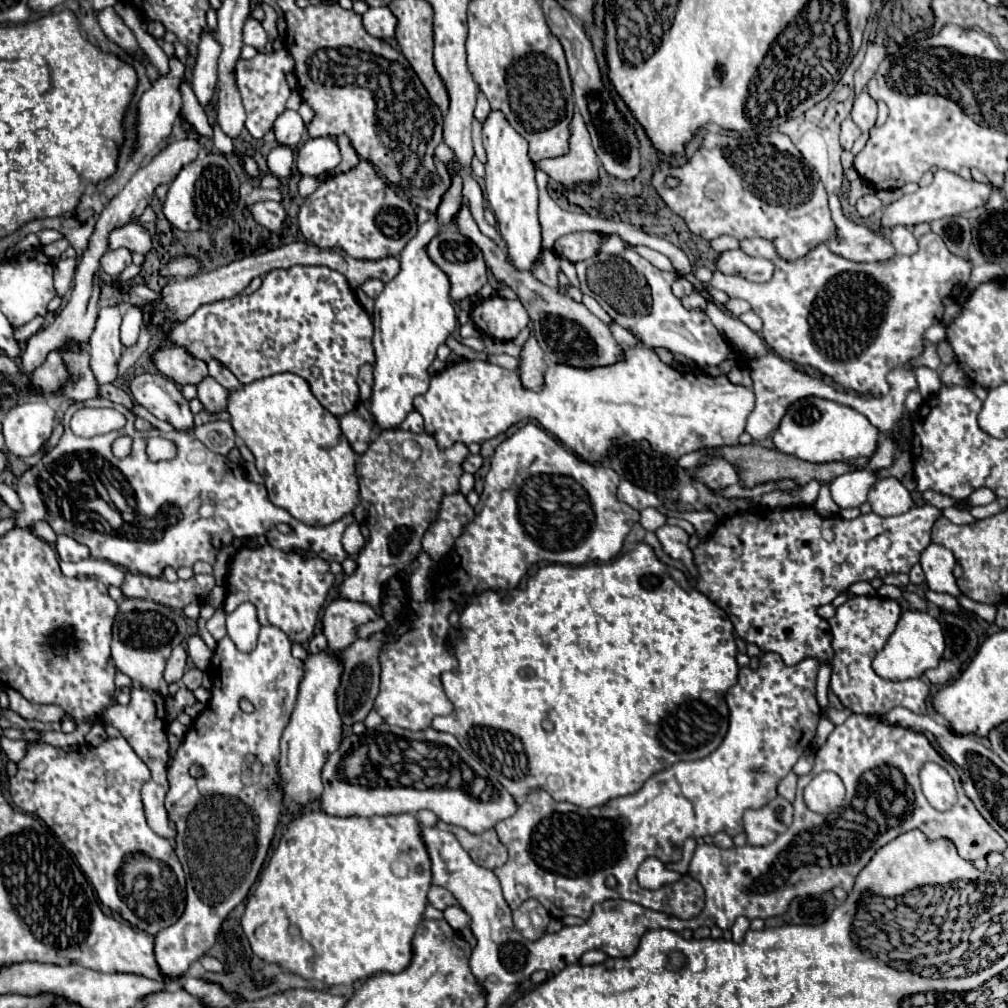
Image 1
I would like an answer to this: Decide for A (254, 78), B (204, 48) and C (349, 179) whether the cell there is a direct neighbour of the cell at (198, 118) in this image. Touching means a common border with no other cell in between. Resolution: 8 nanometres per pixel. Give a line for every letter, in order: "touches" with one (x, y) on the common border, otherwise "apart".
A: apart
B: touches (196, 96)
C: apart

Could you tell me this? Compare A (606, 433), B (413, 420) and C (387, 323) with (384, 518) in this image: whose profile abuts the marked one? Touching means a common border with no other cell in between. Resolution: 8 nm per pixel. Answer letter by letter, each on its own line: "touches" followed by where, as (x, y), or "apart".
A: touches (439, 444)
B: touches (411, 432)
C: touches (386, 430)

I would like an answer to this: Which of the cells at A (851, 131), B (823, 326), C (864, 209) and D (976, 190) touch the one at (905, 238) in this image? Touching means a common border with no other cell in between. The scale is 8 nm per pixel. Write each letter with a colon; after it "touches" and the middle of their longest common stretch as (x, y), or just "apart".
A: apart
B: touches (912, 253)
C: apart
D: touches (901, 224)

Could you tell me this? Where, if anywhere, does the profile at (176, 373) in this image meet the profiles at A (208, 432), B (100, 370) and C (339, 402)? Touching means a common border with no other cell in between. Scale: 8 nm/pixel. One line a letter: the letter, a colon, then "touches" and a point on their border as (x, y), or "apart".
A: apart
B: apart
C: touches (186, 348)

